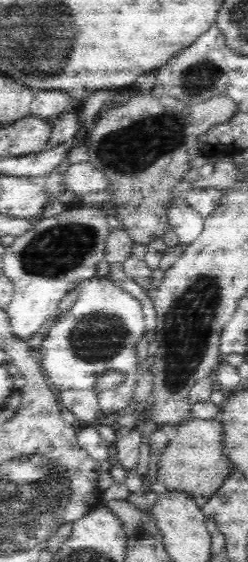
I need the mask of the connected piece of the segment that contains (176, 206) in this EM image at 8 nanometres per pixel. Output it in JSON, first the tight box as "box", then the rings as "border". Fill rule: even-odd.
{"box":[168,196,205,243],"border":[[[185,196],[173,198],[168,203],[168,225],[179,236],[179,243],[193,243],[204,229],[205,220],[185,200]]]}

